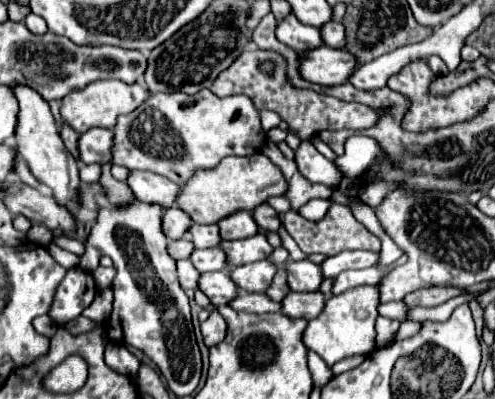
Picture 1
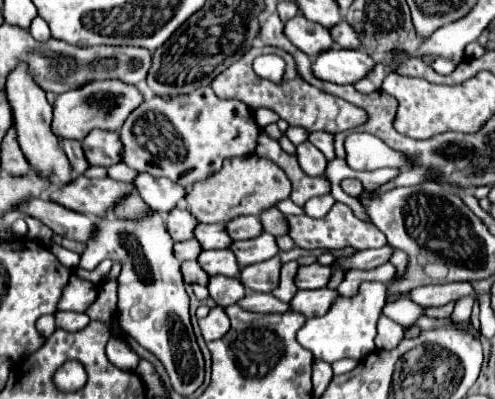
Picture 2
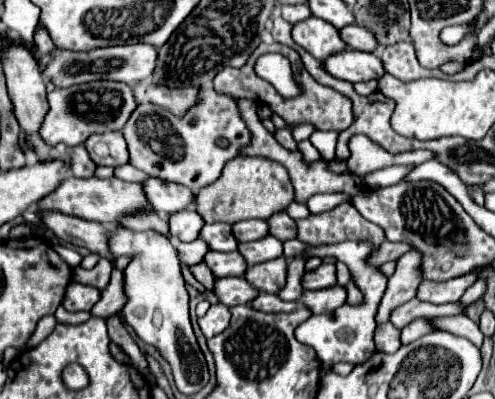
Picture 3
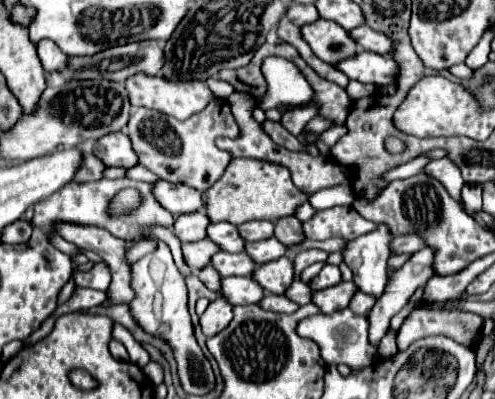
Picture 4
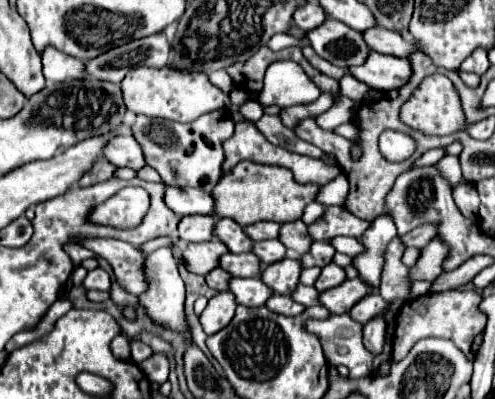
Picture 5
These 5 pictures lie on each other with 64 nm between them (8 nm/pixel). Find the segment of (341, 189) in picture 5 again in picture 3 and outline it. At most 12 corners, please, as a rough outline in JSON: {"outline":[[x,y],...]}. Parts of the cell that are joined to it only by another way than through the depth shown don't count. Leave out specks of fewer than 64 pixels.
{"outline":[[316,194],[306,204],[312,214],[350,202],[344,194]]}

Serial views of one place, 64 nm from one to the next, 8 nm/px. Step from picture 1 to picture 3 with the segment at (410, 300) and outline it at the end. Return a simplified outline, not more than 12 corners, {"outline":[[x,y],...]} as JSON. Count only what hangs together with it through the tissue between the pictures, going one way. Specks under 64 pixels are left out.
{"outline":[[478,272],[448,282],[424,280],[418,298],[432,304],[456,302]]}

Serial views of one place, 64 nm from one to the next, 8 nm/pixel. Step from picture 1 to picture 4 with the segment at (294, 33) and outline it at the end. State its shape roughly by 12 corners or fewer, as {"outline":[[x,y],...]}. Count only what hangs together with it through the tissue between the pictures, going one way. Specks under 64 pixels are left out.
{"outline":[[332,20],[304,26],[312,52],[338,64],[362,52]]}

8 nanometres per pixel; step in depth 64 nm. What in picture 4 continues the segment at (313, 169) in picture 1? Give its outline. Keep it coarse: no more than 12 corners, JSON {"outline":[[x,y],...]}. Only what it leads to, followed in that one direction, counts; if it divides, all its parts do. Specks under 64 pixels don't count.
{"outline":[[308,104],[282,115],[281,124],[300,142],[306,124],[317,115],[318,105]]}

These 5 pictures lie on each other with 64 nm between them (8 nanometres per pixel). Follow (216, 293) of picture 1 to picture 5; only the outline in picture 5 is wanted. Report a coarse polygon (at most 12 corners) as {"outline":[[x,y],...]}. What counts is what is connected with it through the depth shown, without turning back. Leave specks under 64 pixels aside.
{"outline":[[232,278],[236,302],[264,306],[274,294],[260,278]]}

